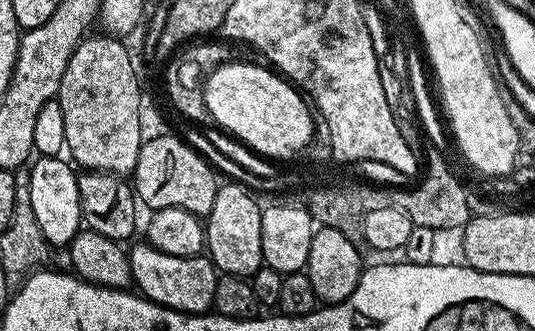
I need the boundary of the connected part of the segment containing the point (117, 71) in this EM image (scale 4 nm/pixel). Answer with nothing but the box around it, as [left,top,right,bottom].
[58,35,142,175]

